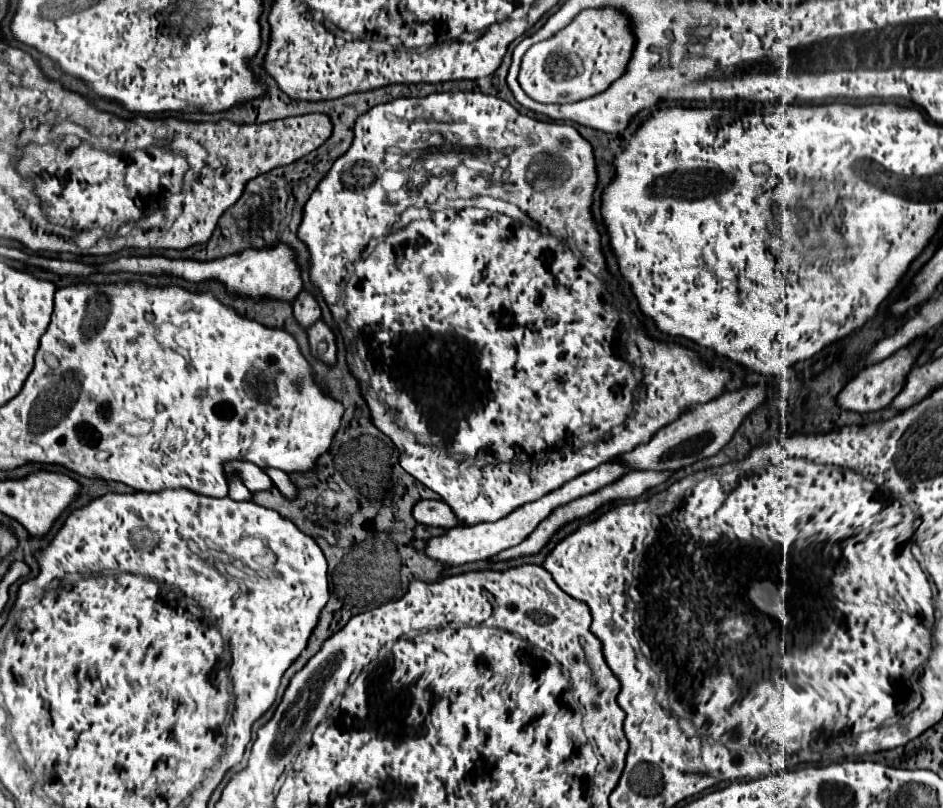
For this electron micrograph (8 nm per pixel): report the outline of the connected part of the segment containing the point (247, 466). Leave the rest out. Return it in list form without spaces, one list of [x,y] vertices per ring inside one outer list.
[[[233,460],[229,464],[225,464],[225,474],[233,474],[239,472],[243,484],[251,490],[251,492],[259,492],[259,490],[267,490],[273,486],[273,482],[269,480],[269,476],[255,464],[251,462],[241,462],[241,460]]]

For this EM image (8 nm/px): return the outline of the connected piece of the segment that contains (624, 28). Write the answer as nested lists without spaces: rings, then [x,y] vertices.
[[[613,8],[583,10],[567,28],[559,30],[553,38],[533,44],[521,62],[519,84],[523,92],[543,104],[567,104],[591,98],[615,82],[633,48],[633,36],[627,18]]]

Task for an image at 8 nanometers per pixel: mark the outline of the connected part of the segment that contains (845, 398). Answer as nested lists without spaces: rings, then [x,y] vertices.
[[[917,340],[915,344],[911,344],[909,348],[903,348],[899,352],[895,352],[895,356],[873,364],[871,368],[859,372],[855,378],[851,378],[845,388],[839,392],[837,396],[837,406],[843,410],[851,410],[851,412],[859,412],[859,414],[867,414],[867,412],[877,412],[881,408],[887,408],[891,404],[891,400],[901,392],[903,382],[907,372],[911,370],[911,364],[915,362],[915,358],[919,356],[919,348],[921,342]]]

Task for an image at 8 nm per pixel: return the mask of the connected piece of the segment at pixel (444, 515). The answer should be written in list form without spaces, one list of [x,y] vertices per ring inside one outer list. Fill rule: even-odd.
[[[421,500],[413,508],[413,516],[419,524],[427,524],[427,526],[453,528],[459,524],[457,518],[453,516],[451,508],[441,500]]]

